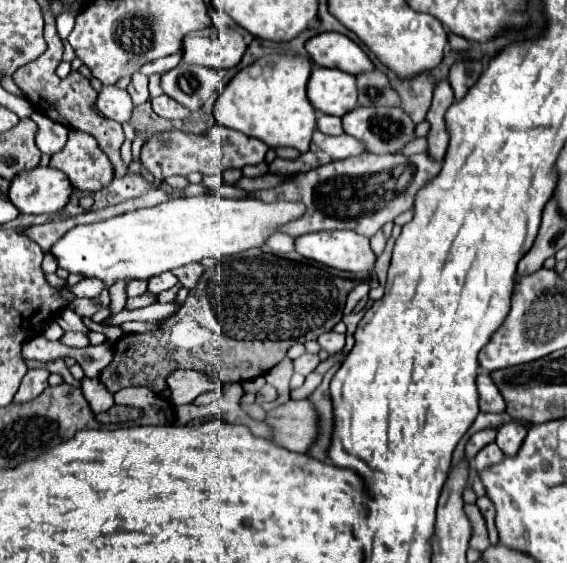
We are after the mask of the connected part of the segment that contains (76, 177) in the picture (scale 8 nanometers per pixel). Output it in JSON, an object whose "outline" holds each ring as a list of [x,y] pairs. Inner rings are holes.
{"outline":[[[75,129],[69,131],[67,145],[51,157],[51,167],[63,171],[75,189],[89,193],[105,189],[115,177],[113,165],[97,141]]]}

